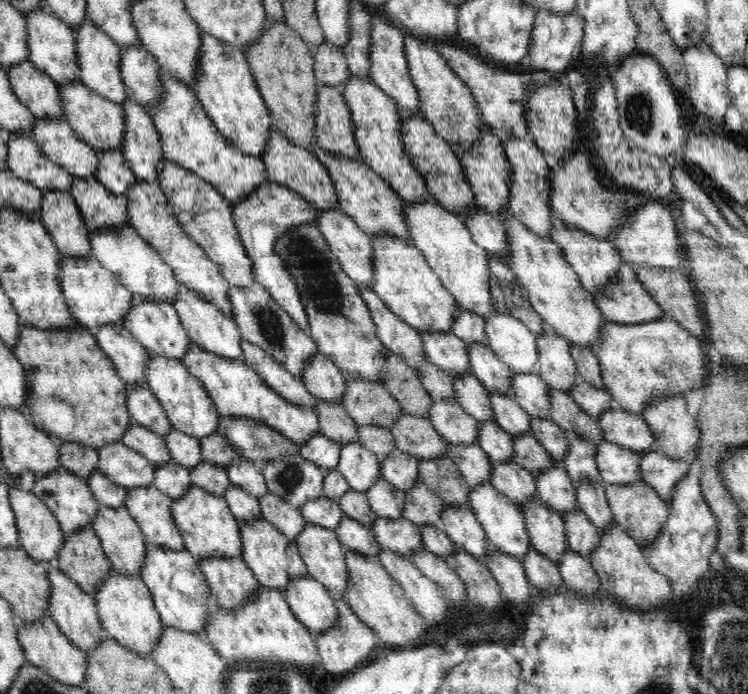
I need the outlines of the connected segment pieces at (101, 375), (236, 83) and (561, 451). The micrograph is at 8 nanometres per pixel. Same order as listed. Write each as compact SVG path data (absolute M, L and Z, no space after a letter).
M23 322L20 327L22 327L20 338L10 348L24 365L26 389L28 389L26 406L32 413L33 424L56 441L78 443L82 447L96 450L122 438L126 428L133 422L126 405L126 385L118 377L112 359L108 358L98 345L94 332L86 327L42 330Z
M200 29L200 37L200 74L194 80L193 91L220 134L244 154L251 154L260 159L274 128L270 121L270 111L260 94L244 50L221 42L221 39L215 38L205 30Z
M530 418L530 432L538 439L540 444L549 452L554 461L563 463L568 455L568 439L566 430L558 426L551 418Z

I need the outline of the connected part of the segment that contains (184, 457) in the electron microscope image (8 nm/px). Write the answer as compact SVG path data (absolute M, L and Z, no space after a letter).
M172 428L163 438L172 458L189 471L190 468L196 468L202 462L200 439L195 436L188 436L175 428Z

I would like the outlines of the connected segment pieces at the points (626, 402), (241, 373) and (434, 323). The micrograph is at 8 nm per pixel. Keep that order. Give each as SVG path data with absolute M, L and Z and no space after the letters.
M668 316L652 323L636 325L618 325L614 322L605 322L602 336L598 344L593 347L593 352L600 361L600 371L604 379L604 389L612 395L613 402L628 412L642 415L644 408L652 398L664 398L672 394L688 394L696 386L704 389L707 374L706 352L702 349L700 338L684 330L679 323Z
M190 342L190 350L182 356L181 361L188 372L202 383L221 416L251 418L277 430L300 446L308 443L312 436L320 432L320 421L313 408L304 408L293 402L287 402L280 394L272 390L256 371L241 360L217 356L202 350L196 343Z
M390 235L371 239L374 246L374 286L372 289L384 305L419 333L451 332L459 312L454 295L444 287L440 277L426 262L426 257L412 242Z

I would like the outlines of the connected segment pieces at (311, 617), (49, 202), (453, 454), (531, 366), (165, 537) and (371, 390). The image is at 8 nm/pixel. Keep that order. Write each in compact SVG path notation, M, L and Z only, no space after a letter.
M300 576L283 589L296 618L316 637L332 628L340 613L328 589L312 576Z
M44 191L40 220L63 256L92 256L91 233L68 192Z
M479 444L468 447L450 445L447 455L456 463L471 488L492 482L493 464Z
M496 312L484 318L488 346L496 356L516 373L537 373L536 335L509 315Z
M155 485L140 486L126 490L123 506L138 523L146 542L180 552L186 543L172 516L172 500Z
M343 372L346 379L346 392L342 402L348 415L359 426L379 426L390 429L392 424L402 416L400 403L388 392L386 387L370 382L359 376Z

